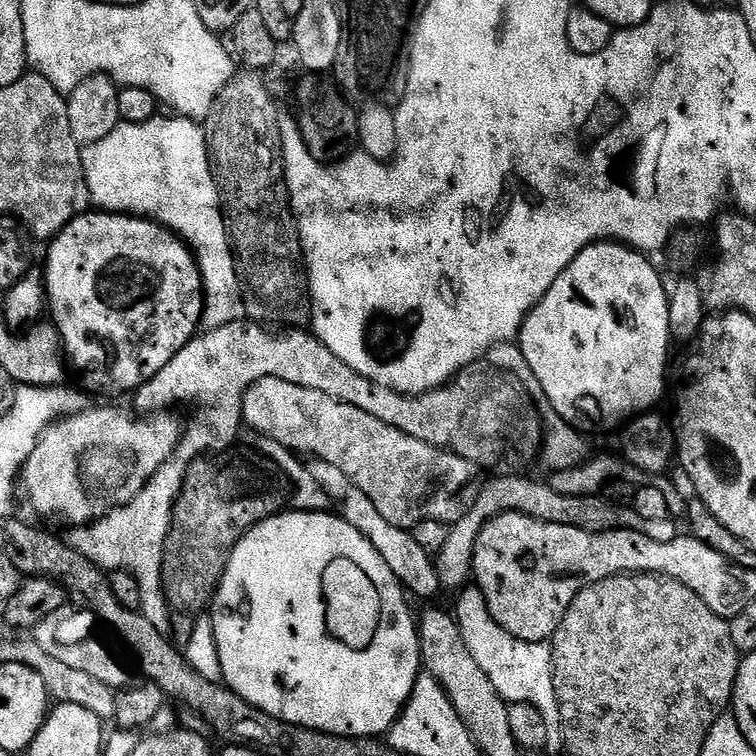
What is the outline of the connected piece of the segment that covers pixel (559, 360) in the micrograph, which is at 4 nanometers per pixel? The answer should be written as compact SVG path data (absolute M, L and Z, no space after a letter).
M601 242L586 246L562 274L546 290L546 294L530 310L530 314L525 318L524 324L520 327L518 345L520 352L524 355L524 360L528 363L528 368L532 371L534 379L540 383L540 388L544 391L547 407L560 416L561 421L573 430L581 428L584 432L604 432L607 428L616 428L620 423L631 421L633 418L647 413L664 396L664 375L668 372L668 344L673 343L672 331L670 330L670 306L668 305L669 289L664 289L664 280L660 277L660 272L651 264L649 257L643 252L637 252L634 248L629 248L626 244L615 242Z

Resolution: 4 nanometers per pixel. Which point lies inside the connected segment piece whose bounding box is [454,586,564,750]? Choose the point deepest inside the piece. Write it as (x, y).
(520, 671)

